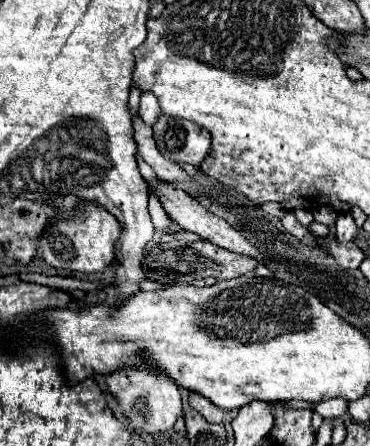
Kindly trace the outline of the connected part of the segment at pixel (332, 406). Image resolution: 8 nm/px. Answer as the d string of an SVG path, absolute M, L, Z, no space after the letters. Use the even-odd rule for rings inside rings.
M343 398L323 400L313 406L313 412L321 414L321 418L339 418L347 412L347 400L343 400Z

